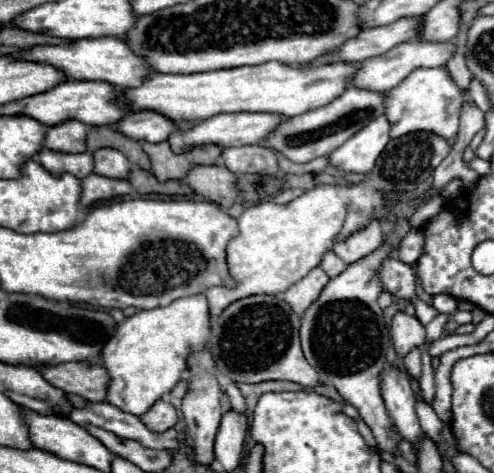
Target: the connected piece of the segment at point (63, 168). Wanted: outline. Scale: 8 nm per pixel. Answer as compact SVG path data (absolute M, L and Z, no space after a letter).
M46 147L34 157L34 161L38 161L54 177L70 173L76 179L84 179L94 169L94 161L90 153L56 153Z

